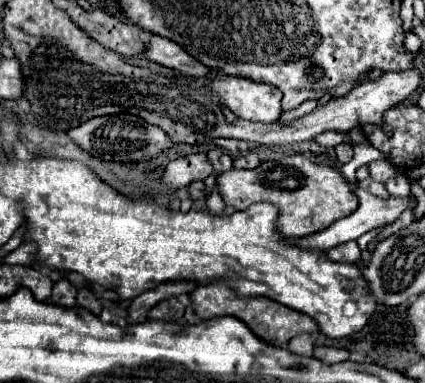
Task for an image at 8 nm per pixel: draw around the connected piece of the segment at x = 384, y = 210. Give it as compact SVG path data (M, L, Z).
M355 186L353 192L355 192L355 196L359 198L359 206L357 206L357 210L355 210L353 214L349 214L349 216L345 216L345 218L333 222L329 228L325 228L325 230L321 230L321 232L303 236L303 238L299 238L297 242L291 242L291 244L297 244L297 246L303 248L303 250L323 250L323 252L327 252L327 250L339 246L339 244L343 244L343 242L357 240L361 234L365 234L365 232L369 232L369 230L373 230L373 228L377 228L377 226L393 224L393 222L401 216L401 212L407 208L407 204L409 204L409 198L403 198L403 200L401 200L401 198L381 200L381 198L377 198L377 196L373 196L373 194L365 192L365 190L361 190L359 186Z

